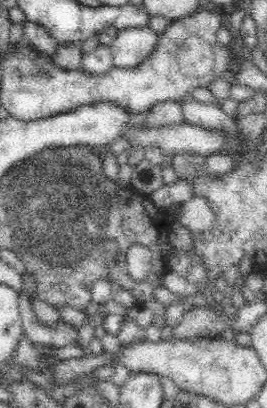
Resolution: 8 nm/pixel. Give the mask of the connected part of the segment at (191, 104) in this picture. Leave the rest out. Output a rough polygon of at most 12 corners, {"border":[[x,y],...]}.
{"border":[[181,101],[187,123],[236,130],[237,123],[215,102]]}

